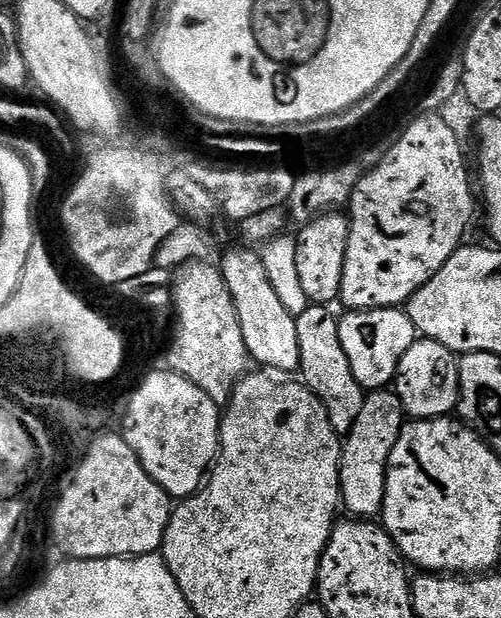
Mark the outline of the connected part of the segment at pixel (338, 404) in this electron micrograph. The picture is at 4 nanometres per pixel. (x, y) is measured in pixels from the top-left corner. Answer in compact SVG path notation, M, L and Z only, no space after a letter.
M311 303L300 317L295 318L297 343L301 343L298 372L303 384L313 390L327 408L329 423L335 428L335 432L345 435L353 427L353 423L357 423L357 415L361 415L365 391L361 383L357 383L353 367L349 367L349 355L345 355L345 347L341 347L339 317L331 314L331 311L328 306Z

